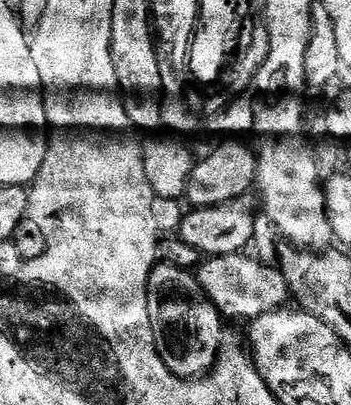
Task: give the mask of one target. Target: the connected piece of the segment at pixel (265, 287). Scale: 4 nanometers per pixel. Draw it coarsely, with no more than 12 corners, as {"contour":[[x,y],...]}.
{"contour":[[243,252],[207,257],[196,270],[227,319],[283,309],[281,269]]}

